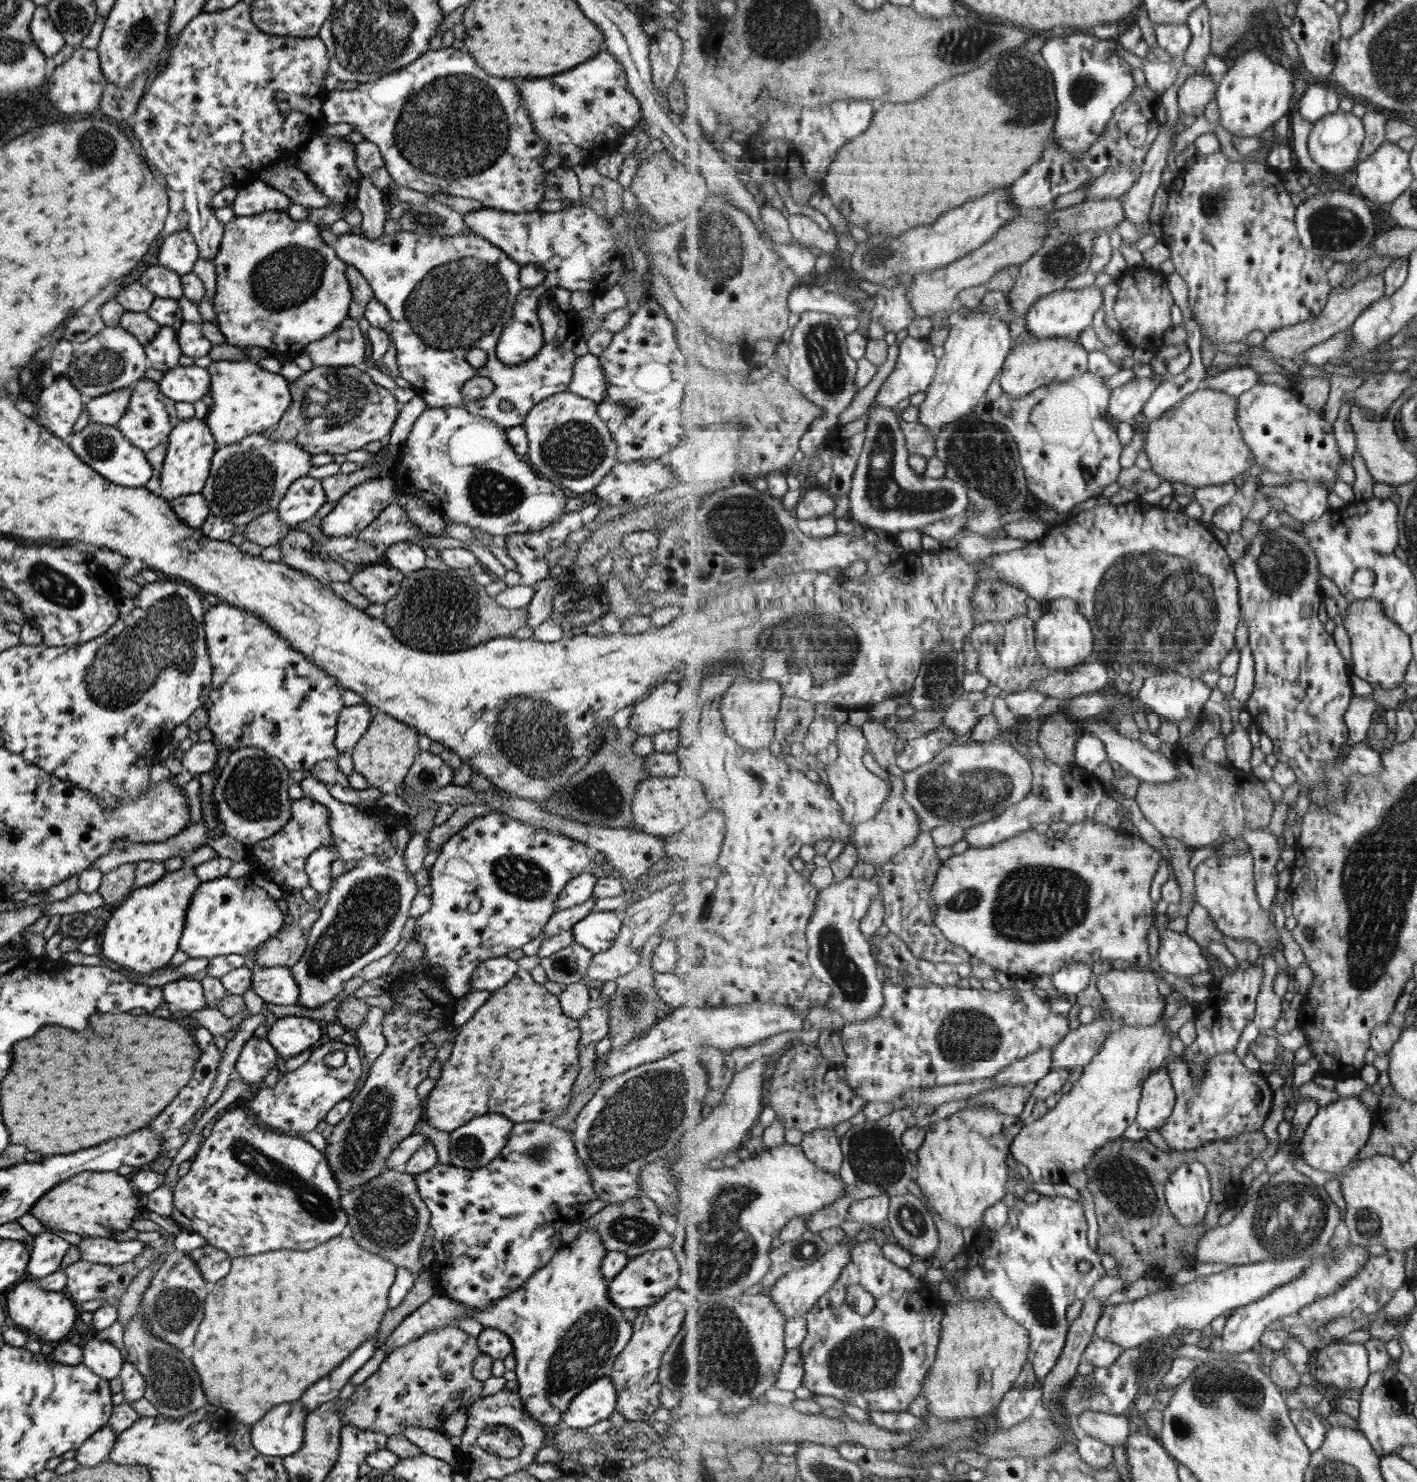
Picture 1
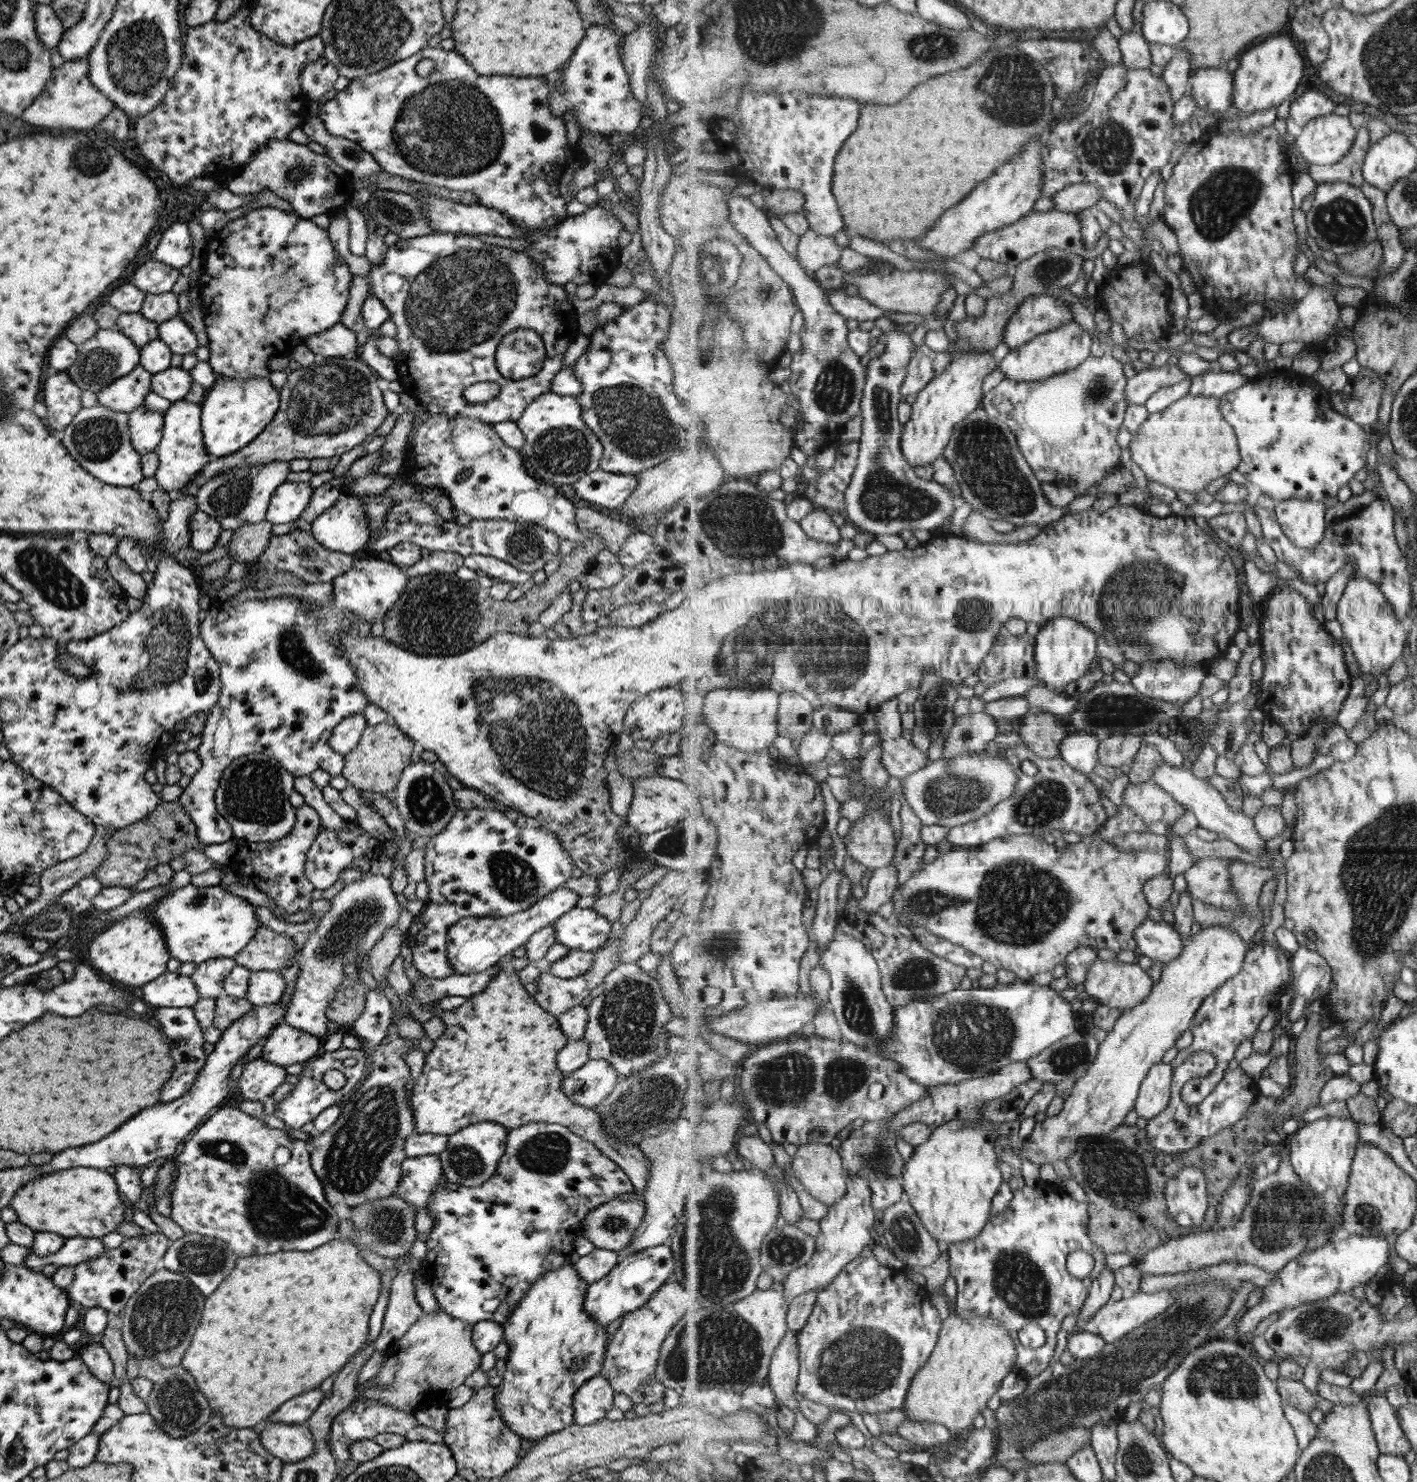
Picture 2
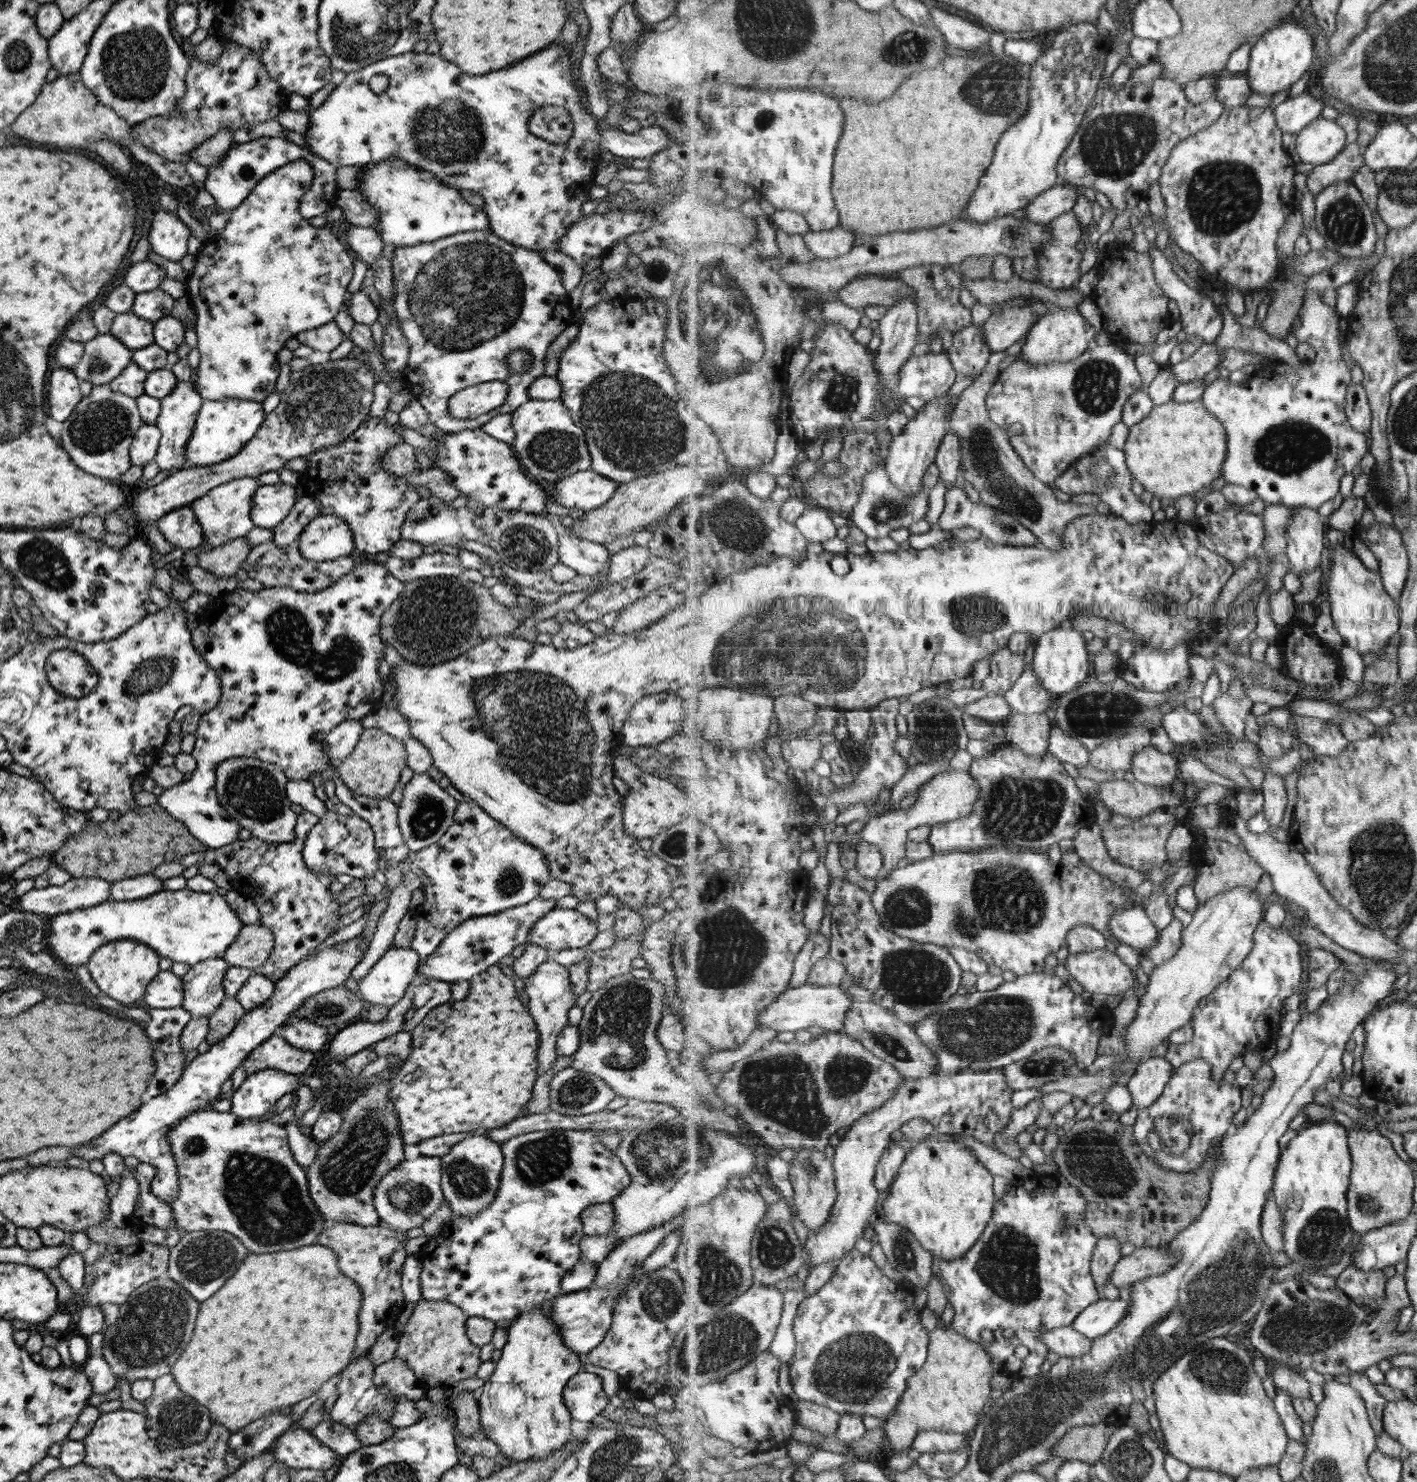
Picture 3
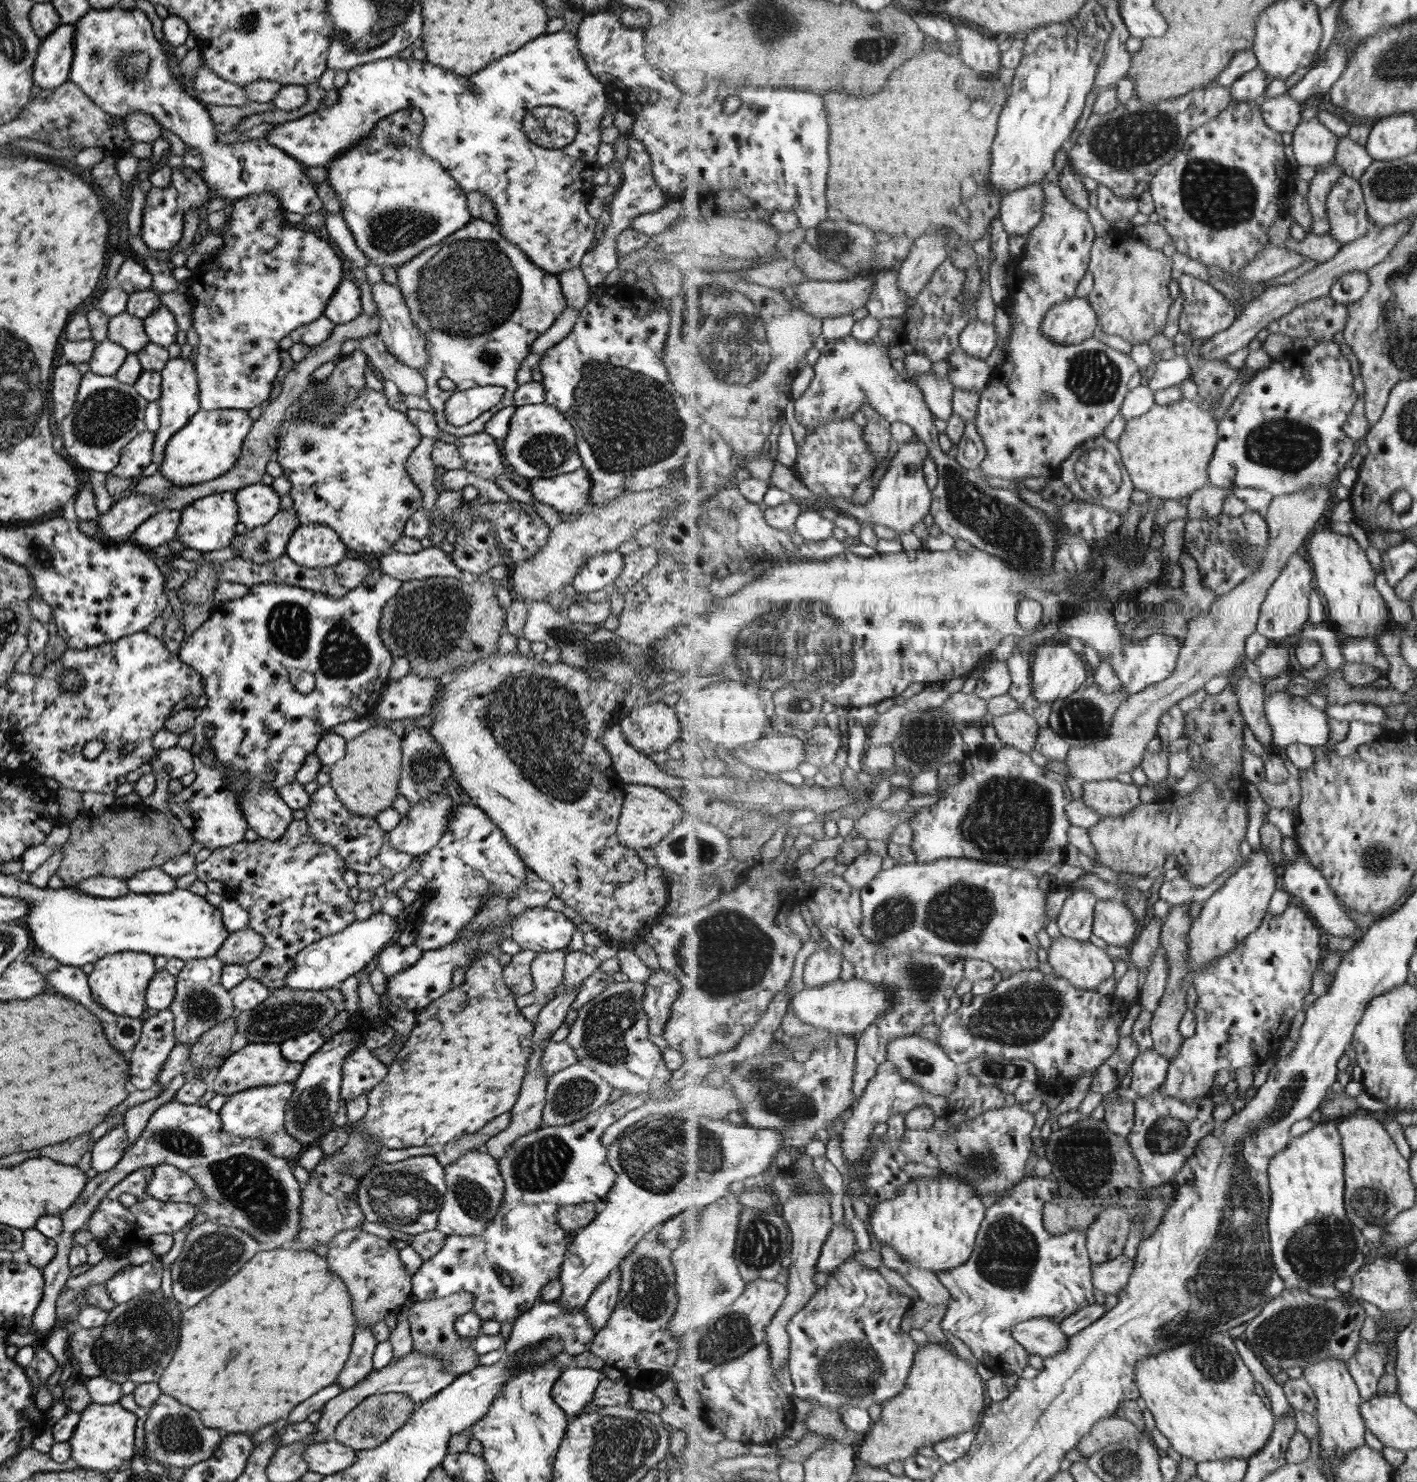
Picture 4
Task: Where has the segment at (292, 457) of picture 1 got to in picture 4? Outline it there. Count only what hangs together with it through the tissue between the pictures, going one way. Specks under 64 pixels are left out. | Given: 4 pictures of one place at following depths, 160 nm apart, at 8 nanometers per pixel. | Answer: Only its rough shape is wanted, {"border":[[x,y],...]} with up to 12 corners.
{"border":[[235,491],[181,511],[174,539],[201,553],[227,547],[239,523]]}

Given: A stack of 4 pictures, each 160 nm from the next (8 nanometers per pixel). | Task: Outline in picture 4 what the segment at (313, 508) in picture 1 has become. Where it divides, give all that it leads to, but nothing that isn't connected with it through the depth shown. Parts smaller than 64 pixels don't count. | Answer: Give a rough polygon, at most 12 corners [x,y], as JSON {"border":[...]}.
{"border":[[261,482],[235,491],[237,519],[259,528],[280,511]]}

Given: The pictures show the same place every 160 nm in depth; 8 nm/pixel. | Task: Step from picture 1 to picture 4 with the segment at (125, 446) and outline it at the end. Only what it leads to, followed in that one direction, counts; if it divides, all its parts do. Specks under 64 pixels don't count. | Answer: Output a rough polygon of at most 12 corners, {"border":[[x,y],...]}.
{"border":[[87,371],[58,448],[108,474],[144,429],[133,385]]}

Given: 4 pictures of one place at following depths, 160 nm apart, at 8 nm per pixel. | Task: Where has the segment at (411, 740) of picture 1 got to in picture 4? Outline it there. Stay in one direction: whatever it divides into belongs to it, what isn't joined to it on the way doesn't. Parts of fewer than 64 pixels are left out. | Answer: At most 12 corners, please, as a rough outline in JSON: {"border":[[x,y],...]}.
{"border":[[370,727],[326,769],[341,804],[374,818],[395,800],[401,738]]}

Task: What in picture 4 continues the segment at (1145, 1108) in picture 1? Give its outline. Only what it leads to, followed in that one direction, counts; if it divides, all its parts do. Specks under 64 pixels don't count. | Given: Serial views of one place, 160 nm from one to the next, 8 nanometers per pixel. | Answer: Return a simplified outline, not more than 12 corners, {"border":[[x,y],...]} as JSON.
{"border":[[1155,1048],[1140,1052],[1129,1086],[1142,1097],[1161,1089],[1170,1061]]}

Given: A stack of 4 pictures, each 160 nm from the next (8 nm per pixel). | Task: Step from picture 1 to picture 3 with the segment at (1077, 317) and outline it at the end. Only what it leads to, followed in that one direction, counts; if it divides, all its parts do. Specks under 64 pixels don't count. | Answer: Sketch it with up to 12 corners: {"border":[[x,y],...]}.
{"border":[[1028,305],[992,313],[982,329],[1003,352],[1040,319]]}

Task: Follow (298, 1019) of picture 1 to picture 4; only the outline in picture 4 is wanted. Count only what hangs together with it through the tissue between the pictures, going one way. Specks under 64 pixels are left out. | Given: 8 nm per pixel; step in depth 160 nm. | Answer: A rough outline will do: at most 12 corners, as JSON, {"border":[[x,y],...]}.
{"border":[[246,1043],[209,1078],[228,1097],[291,1083],[303,1063],[277,1044]]}

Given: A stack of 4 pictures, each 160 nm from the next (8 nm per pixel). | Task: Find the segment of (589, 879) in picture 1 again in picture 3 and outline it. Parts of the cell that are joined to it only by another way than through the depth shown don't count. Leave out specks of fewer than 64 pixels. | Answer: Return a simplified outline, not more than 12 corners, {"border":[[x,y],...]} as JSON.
{"border":[[555,900],[455,926],[416,972],[469,980],[515,946]]}

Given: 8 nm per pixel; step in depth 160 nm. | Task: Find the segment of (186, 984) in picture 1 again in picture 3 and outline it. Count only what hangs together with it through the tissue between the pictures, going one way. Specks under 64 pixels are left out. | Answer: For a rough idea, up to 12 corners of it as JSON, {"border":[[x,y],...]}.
{"border":[[160,971],[143,992],[149,1008],[176,1008],[183,983]]}

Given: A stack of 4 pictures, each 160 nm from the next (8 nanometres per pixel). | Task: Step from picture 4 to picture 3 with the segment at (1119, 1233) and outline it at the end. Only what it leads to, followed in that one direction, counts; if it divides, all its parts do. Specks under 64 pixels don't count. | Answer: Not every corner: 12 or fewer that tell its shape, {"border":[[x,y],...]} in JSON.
{"border":[[1100,1237],[1091,1263],[1099,1290],[1118,1266],[1121,1241]]}

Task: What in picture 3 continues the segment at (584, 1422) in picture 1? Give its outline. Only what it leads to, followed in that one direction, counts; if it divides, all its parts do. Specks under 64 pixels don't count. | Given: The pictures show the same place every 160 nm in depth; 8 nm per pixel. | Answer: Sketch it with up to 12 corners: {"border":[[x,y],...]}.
{"border":[[576,1372],[562,1390],[570,1418],[591,1423],[607,1404],[603,1381]]}

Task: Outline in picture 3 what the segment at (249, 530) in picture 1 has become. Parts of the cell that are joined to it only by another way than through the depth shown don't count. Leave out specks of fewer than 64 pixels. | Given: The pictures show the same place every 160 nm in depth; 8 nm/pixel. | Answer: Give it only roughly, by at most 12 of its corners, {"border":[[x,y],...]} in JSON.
{"border":[[245,537],[193,548],[197,565],[215,577],[236,574],[250,548]]}

